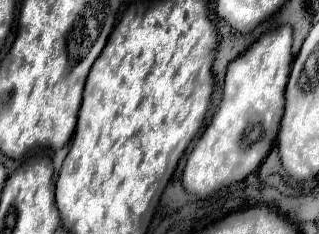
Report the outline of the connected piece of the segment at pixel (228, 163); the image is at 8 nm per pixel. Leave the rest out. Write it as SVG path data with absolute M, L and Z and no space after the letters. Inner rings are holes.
M284 25L276 31L264 33L256 43L252 43L252 47L248 51L244 51L240 57L236 57L228 65L220 107L214 113L210 125L204 129L202 137L198 139L196 147L192 149L192 153L188 155L188 161L186 161L182 183L184 183L184 189L188 193L194 193L198 197L208 197L214 191L218 191L220 187L226 187L230 183L246 179L264 161L264 157L268 155L268 151L270 151L270 147L272 147L272 143L278 135L280 119L282 119L282 113L284 113L284 89L286 89L288 73L290 73L290 67L292 67L292 49L290 47L292 47L292 29L288 25ZM252 127L260 127L260 137L252 143L246 143L244 141L246 133Z

